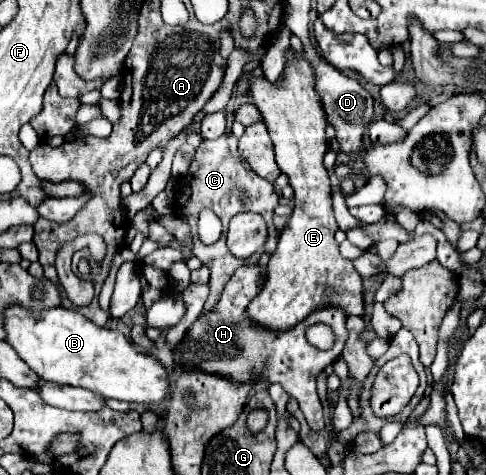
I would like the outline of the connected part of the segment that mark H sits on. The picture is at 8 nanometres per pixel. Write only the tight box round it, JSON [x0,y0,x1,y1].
[176,264,348,432]

